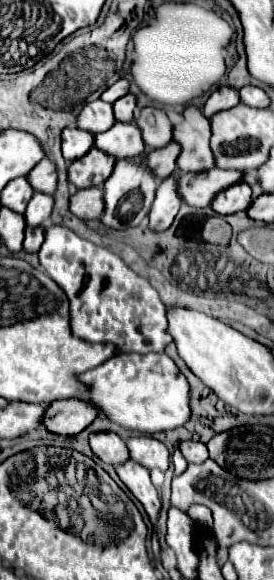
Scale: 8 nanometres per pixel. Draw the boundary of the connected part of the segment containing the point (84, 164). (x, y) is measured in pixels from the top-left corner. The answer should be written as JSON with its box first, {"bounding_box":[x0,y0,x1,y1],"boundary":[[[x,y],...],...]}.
{"bounding_box":[68,146,116,190],"boundary":[[[92,146],[90,152],[72,162],[72,166],[68,168],[68,180],[76,184],[78,190],[100,186],[102,182],[106,182],[106,178],[110,178],[114,164],[116,158],[110,158],[110,154],[104,154],[102,150]]]}

